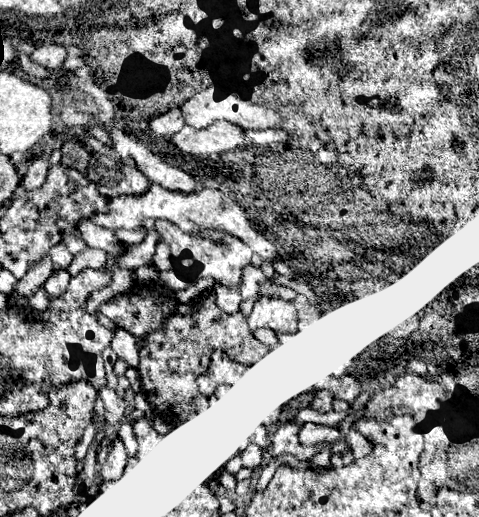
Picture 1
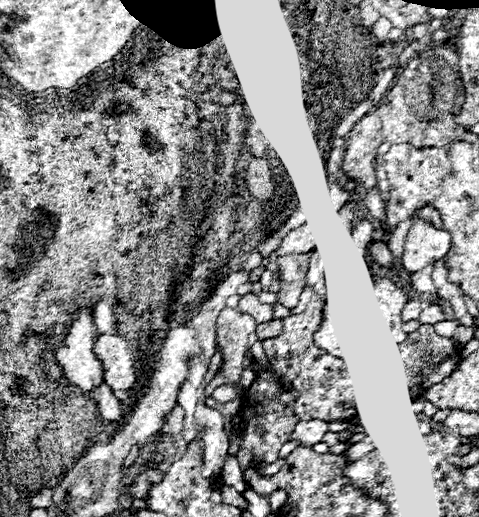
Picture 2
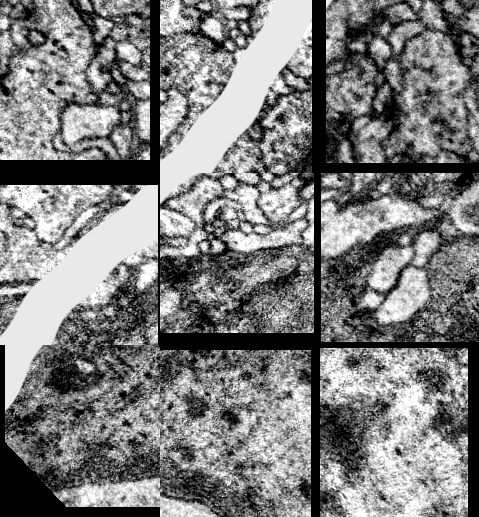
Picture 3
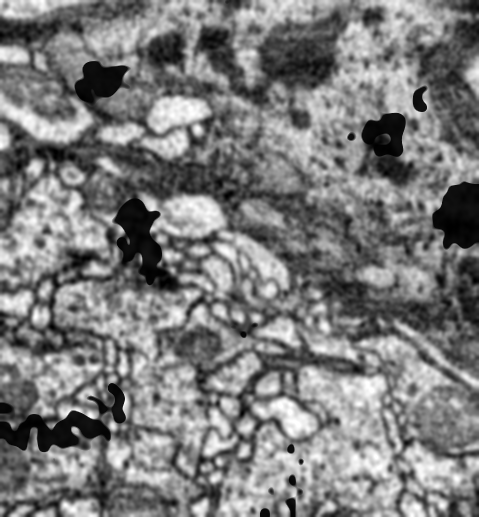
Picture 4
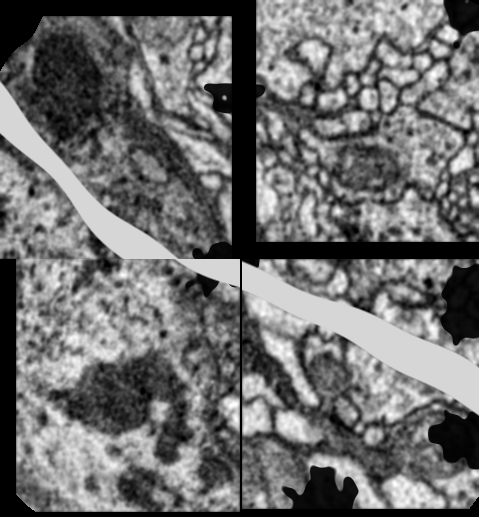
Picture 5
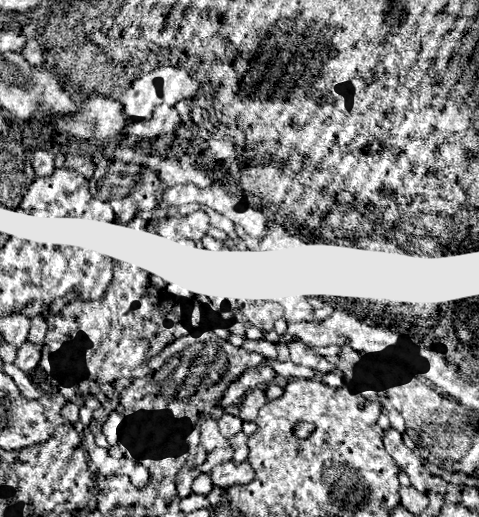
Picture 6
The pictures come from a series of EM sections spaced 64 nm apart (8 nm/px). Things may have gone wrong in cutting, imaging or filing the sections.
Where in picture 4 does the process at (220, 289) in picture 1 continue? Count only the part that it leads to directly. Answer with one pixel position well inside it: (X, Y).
(220, 310)

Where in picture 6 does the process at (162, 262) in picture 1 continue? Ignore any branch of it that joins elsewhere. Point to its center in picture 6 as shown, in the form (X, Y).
(194, 227)

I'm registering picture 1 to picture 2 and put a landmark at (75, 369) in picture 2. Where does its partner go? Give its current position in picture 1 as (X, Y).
(196, 99)

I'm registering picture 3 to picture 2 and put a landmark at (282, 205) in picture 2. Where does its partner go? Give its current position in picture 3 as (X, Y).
(165, 264)

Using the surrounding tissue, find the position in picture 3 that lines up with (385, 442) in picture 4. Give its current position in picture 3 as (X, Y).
(9, 196)

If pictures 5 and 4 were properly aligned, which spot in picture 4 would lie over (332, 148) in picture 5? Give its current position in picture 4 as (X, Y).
(235, 347)

